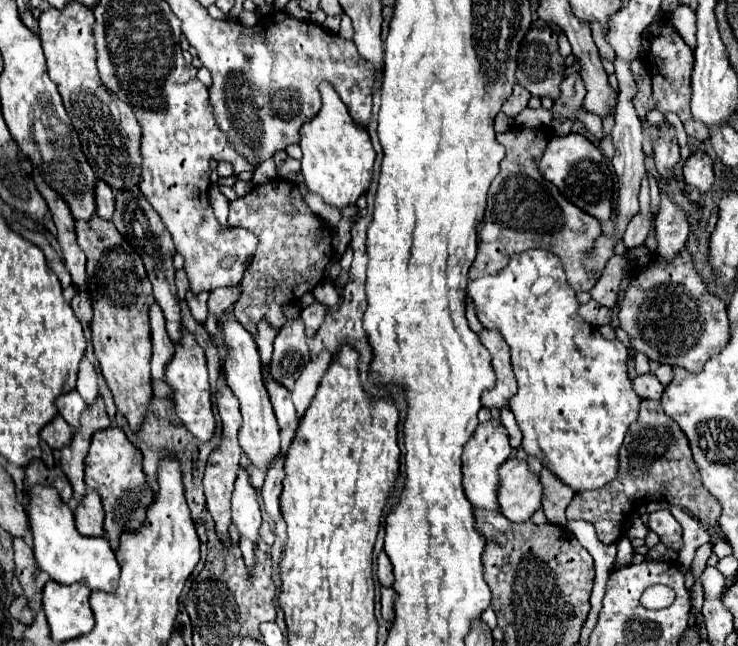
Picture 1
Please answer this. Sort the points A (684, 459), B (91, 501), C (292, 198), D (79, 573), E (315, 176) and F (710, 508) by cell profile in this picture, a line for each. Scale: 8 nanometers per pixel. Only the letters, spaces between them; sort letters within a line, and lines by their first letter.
A F
B
C
D
E

